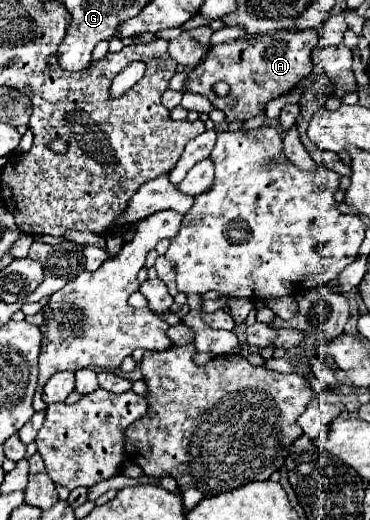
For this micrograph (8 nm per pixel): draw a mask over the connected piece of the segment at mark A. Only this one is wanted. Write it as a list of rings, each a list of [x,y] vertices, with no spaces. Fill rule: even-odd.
[[[315,28],[301,32],[273,32],[261,36],[245,36],[231,42],[211,46],[209,54],[189,72],[189,92],[207,96],[215,108],[227,114],[227,122],[249,120],[261,112],[265,102],[289,92],[307,74],[307,56],[317,46],[319,34]],[[215,82],[227,82],[229,94],[217,96],[213,92]]]

